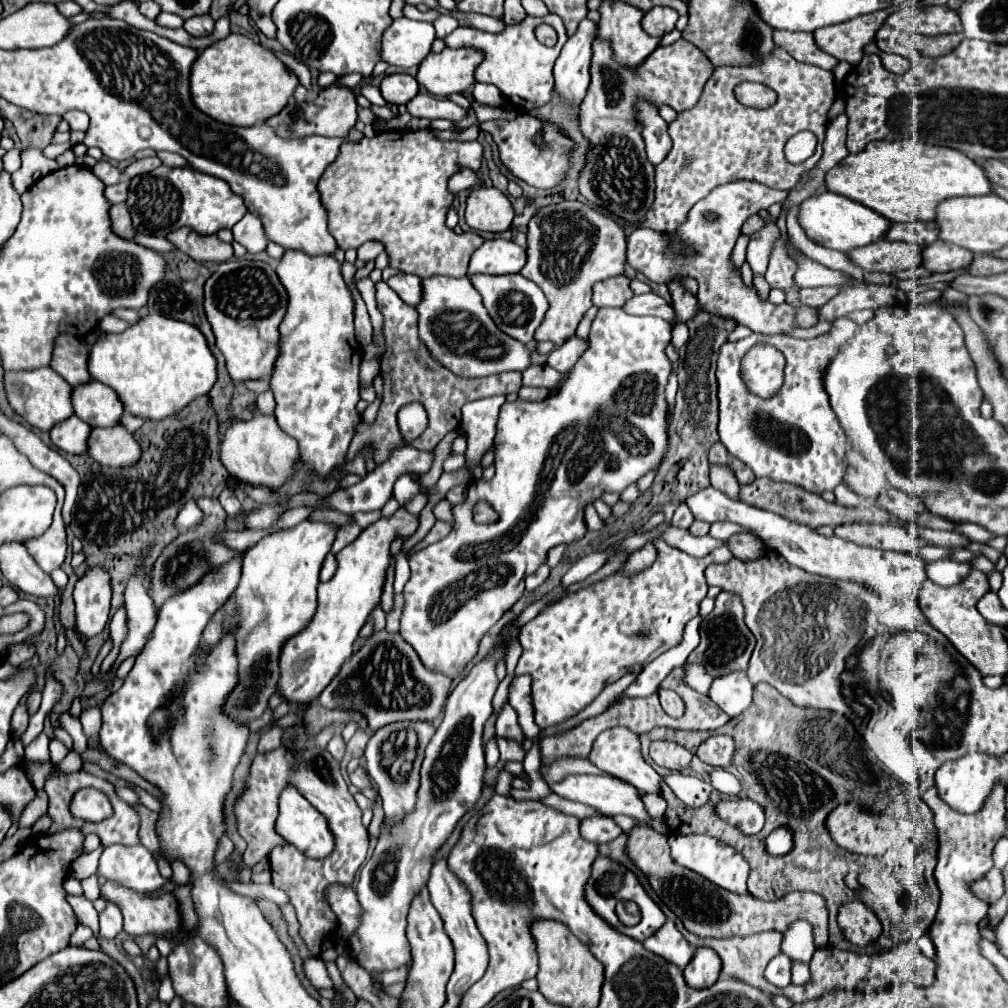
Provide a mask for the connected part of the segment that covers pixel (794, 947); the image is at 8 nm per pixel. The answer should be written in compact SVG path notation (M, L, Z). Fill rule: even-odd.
M796 920L788 932L784 932L782 952L796 962L808 964L814 954L814 940L812 940L812 926L806 920Z

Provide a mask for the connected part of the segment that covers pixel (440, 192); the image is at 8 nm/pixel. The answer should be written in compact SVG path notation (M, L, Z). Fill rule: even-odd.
M388 130L378 132L372 140L364 138L360 144L344 144L336 164L324 172L318 184L322 204L328 208L328 230L344 250L358 248L366 240L380 240L390 254L390 266L400 272L410 272L420 278L444 274L462 278L468 272L468 262L474 250L484 239L475 232L456 234L446 226L446 210L454 200L454 194L446 188L448 176L462 166L474 172L482 162L482 146L474 142L442 142L430 130Z

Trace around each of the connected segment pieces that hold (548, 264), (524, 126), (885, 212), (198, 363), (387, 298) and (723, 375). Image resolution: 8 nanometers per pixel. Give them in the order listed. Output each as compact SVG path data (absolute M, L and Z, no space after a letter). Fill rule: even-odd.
M562 200L540 208L528 224L528 262L522 276L536 282L548 296L550 308L534 340L550 340L562 346L574 336L584 312L592 306L592 284L624 272L626 236L618 222L574 200Z
M528 112L518 114L516 120L496 120L496 122L482 122L482 130L492 134L492 140L498 146L502 164L520 180L534 188L554 188L562 182L568 170L568 150L574 146L554 124L542 122Z
M914 138L900 142L876 142L860 154L848 154L826 172L830 192L856 200L890 222L934 220L936 206L954 196L982 196L992 192L984 170L966 154L946 146L928 146Z
M148 314L120 334L104 334L90 350L88 370L98 382L120 392L130 414L152 420L172 416L194 398L208 394L218 376L204 334L196 326L160 314Z
M384 280L376 282L376 302L378 302L378 310L384 316L382 332L384 332L384 340L386 340L386 350L384 350L382 364L380 364L380 376L384 380L384 400L380 404L376 422L372 426L368 426L368 424L358 426L356 436L352 438L352 444L348 450L348 462L354 460L366 446L372 446L376 464L382 464L390 458L390 454L396 448L406 446L408 442L402 438L402 434L398 430L396 414L402 406L406 406L410 402L420 402L424 406L424 410L428 412L426 430L416 440L412 440L410 446L416 450L426 450L424 446L432 446L432 450L434 450L448 432L452 432L460 426L460 408L466 402L478 400L484 396L510 394L510 392L520 390L520 386L522 386L520 372L502 372L502 374L494 374L488 378L460 378L460 376L454 376L452 372L446 372L444 368L440 368L440 364L436 364L436 360L432 360L432 356L428 356L424 344L420 344L420 338L416 332L416 310L412 306L404 304L400 300L400 296Z
M840 318L826 334L812 340L752 334L744 340L722 344L716 364L720 442L732 456L748 464L756 478L792 482L814 494L834 490L836 484L844 482L844 452L848 448L848 438L844 436L844 430L840 428L840 422L828 404L828 394L824 390L824 370L840 352L840 348L854 336L856 328L858 324L854 320ZM754 340L762 340L778 348L786 358L784 384L770 400L762 400L752 394L740 376L740 362L754 346Z

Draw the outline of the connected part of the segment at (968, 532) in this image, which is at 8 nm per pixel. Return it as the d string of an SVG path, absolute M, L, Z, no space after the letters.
M962 524L962 526L956 526L956 532L966 536L970 542L986 542L992 538L990 532L984 532L980 526L976 524Z

